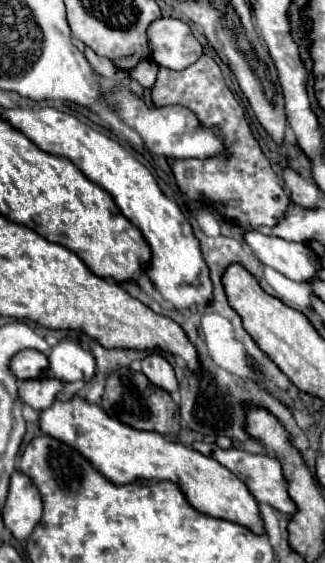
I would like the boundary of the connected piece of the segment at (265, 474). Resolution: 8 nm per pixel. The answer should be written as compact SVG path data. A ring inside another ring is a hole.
M193 442L193 448L197 452L201 452L203 456L211 456L219 464L223 464L227 470L231 470L249 488L249 492L253 494L253 498L257 502L265 502L265 504L273 506L275 510L279 510L283 514L289 514L289 516L295 512L293 500L287 498L289 494L287 494L285 480L283 480L283 470L281 470L281 464L279 464L277 458L263 456L263 454L249 454L249 452L243 452L243 450L237 450L237 448L223 450L217 444L207 444L207 442Z

